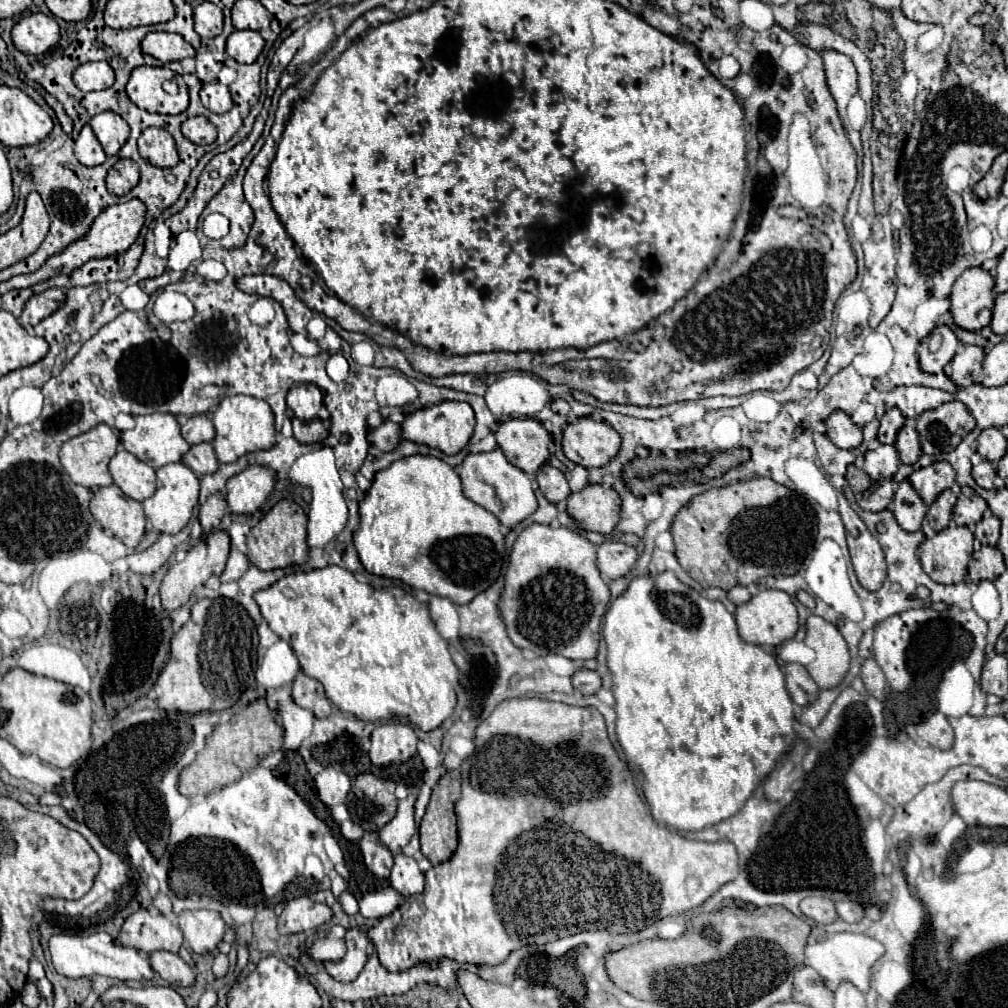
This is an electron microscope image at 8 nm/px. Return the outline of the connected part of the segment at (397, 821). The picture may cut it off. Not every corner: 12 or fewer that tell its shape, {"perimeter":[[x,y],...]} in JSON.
{"perimeter":[[415,794],[399,800],[397,814],[377,834],[397,852],[415,834]]}

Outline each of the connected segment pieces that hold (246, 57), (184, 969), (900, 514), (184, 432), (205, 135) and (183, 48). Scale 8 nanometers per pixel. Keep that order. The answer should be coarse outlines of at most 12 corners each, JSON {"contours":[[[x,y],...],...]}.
{"contours":[[[233,30],[227,54],[241,64],[253,64],[265,40],[259,32]],[[151,952],[149,964],[171,986],[191,986],[191,966],[175,952]],[[907,480],[893,496],[893,514],[907,532],[917,532],[927,506]],[[205,414],[181,422],[181,436],[189,444],[211,442],[215,428]],[[191,116],[181,132],[193,144],[211,144],[217,128],[205,116]],[[149,32],[141,40],[145,54],[163,64],[195,56],[179,34]]]}

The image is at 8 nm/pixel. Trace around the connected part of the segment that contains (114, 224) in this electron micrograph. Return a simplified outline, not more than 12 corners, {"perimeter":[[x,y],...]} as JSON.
{"perimeter":[[139,198],[107,206],[87,236],[31,272],[1,282],[27,288],[91,258],[125,252],[145,222]]}

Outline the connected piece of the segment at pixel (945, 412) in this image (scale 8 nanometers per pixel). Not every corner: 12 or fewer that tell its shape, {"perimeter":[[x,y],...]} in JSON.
{"perimeter":[[961,402],[915,420],[929,456],[949,454],[977,426]]}

